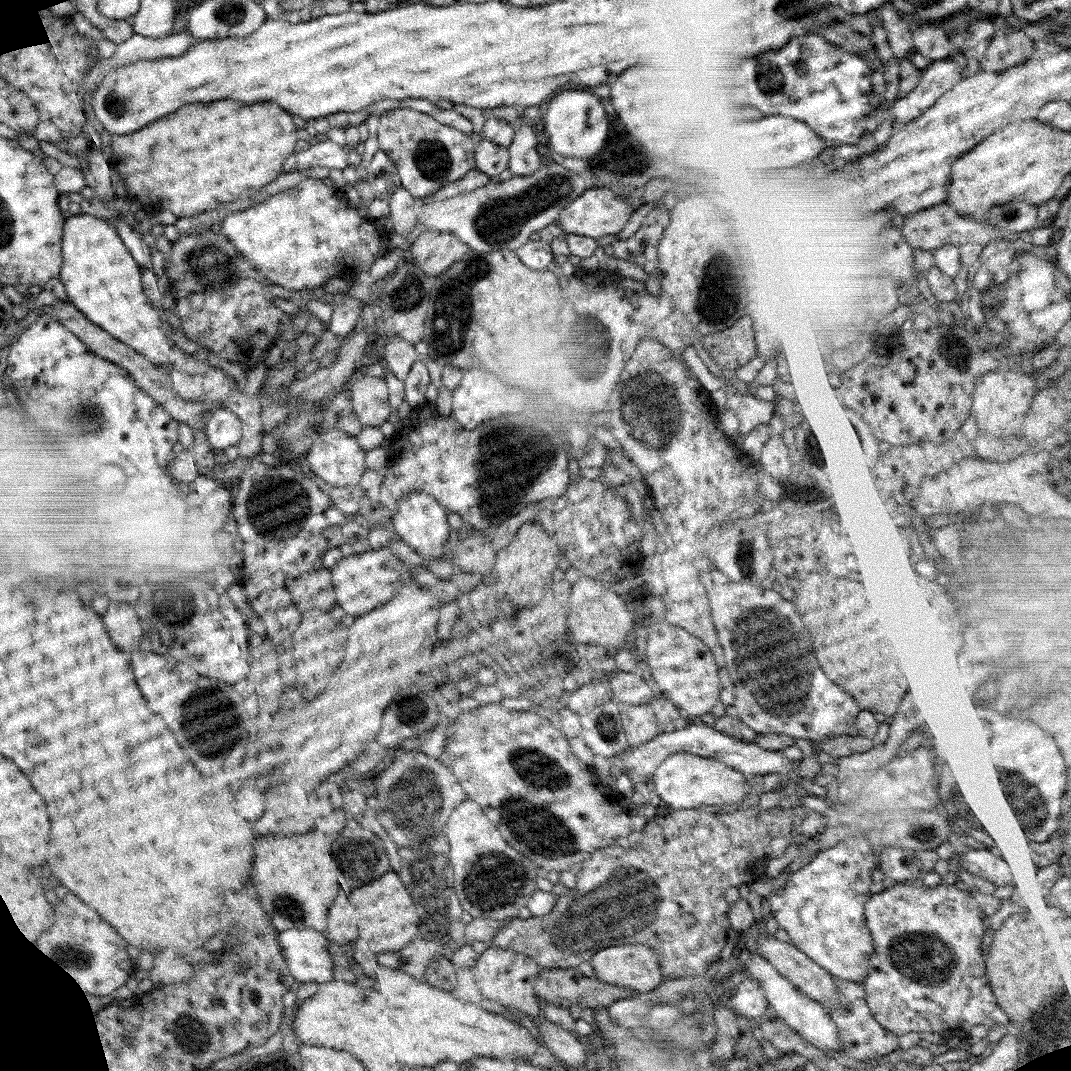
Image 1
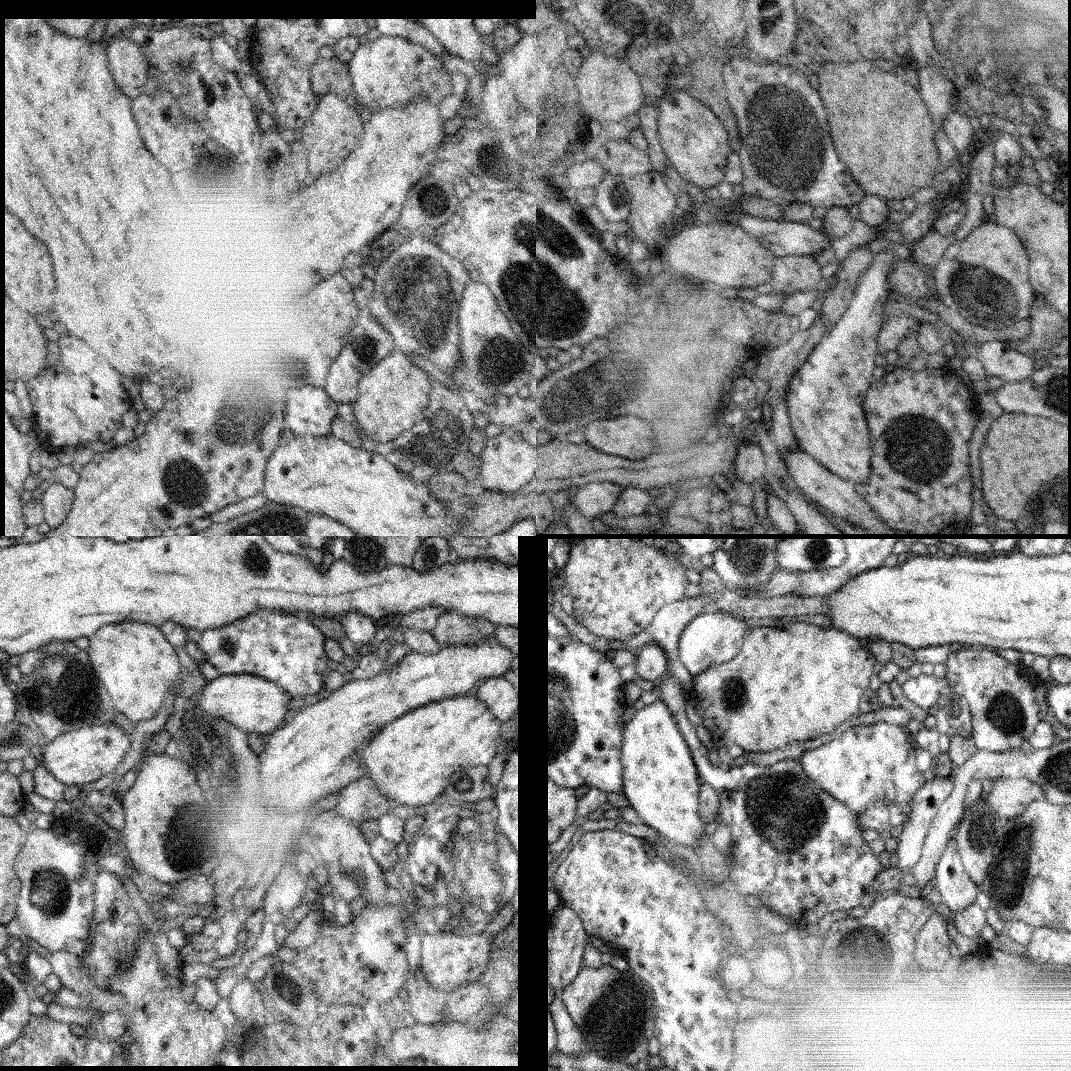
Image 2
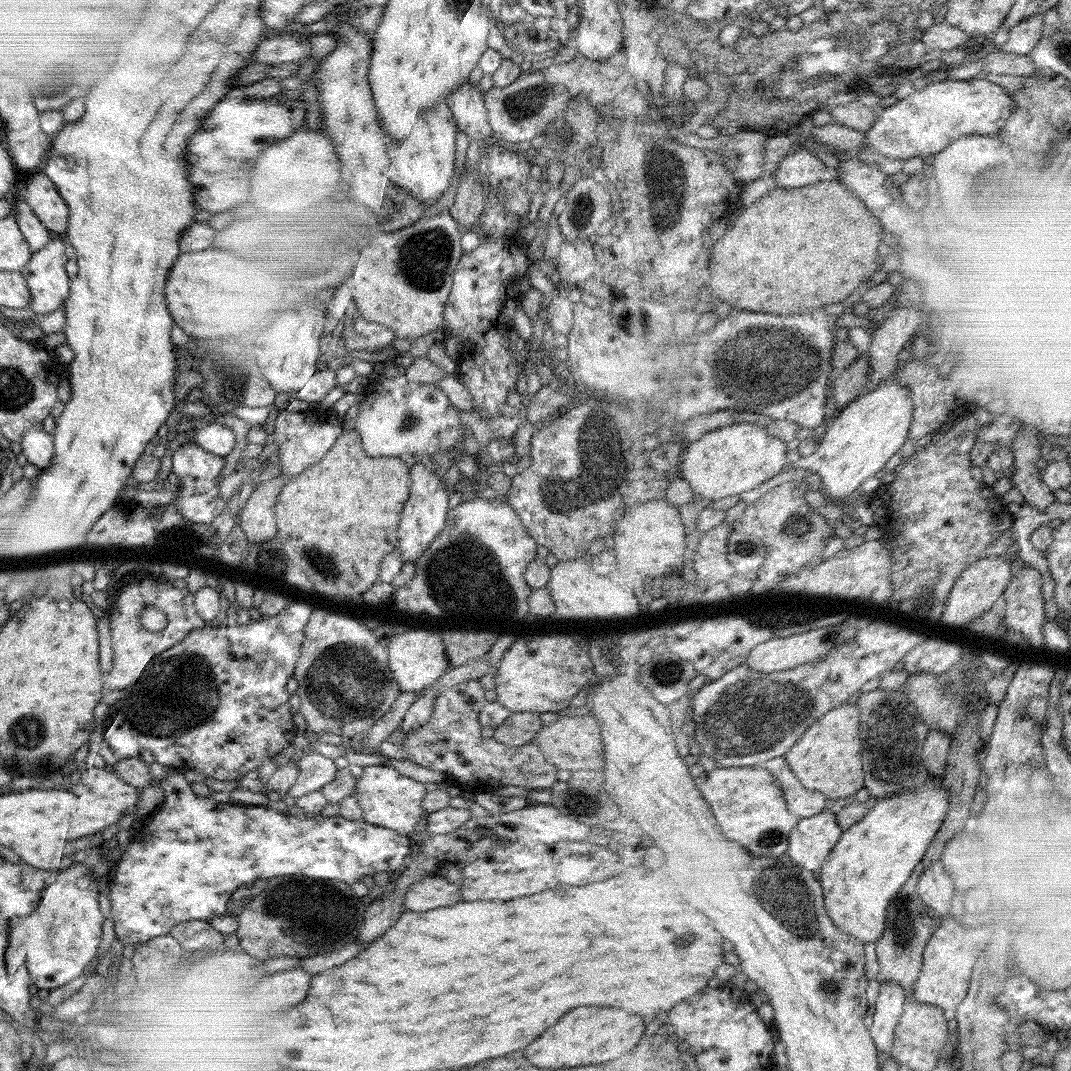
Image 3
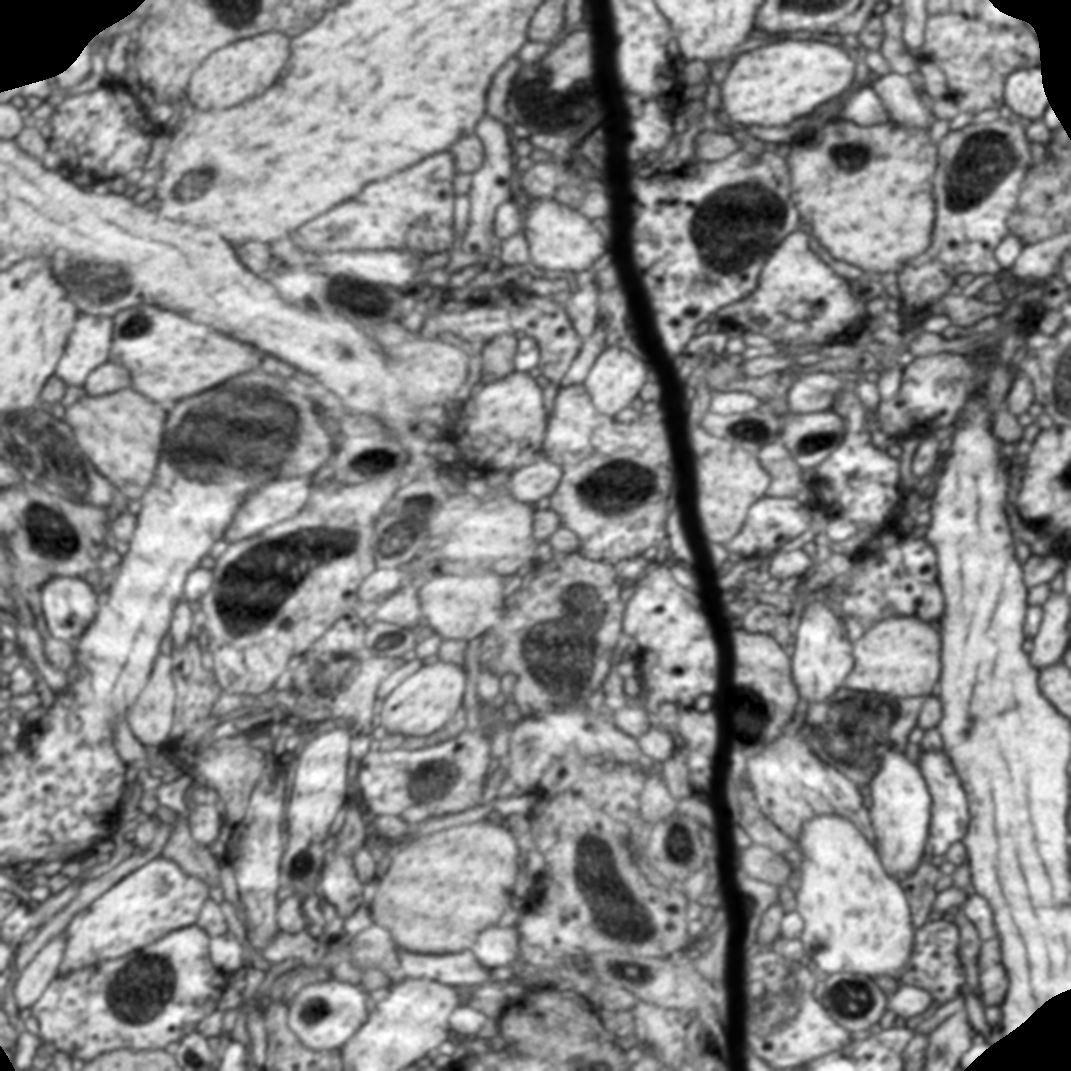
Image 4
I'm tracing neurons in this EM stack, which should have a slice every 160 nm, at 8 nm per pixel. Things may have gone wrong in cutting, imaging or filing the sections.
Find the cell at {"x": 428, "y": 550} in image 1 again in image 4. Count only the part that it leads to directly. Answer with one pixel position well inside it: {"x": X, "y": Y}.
{"x": 533, "y": 483}

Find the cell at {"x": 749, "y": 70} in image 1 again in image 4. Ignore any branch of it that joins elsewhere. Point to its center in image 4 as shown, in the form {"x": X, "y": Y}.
{"x": 950, "y": 816}

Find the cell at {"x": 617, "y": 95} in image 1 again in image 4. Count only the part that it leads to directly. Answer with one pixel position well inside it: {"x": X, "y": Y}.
{"x": 899, "y": 656}

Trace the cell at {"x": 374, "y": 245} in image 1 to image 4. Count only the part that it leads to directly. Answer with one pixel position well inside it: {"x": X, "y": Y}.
{"x": 792, "y": 274}

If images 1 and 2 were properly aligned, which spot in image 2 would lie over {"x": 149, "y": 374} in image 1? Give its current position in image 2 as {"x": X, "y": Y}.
{"x": 701, "y": 883}

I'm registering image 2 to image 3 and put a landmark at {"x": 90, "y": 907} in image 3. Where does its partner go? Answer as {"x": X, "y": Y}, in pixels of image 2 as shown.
{"x": 564, "y": 824}

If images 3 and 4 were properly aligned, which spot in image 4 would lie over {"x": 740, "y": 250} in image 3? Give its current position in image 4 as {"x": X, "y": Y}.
{"x": 503, "y": 871}

